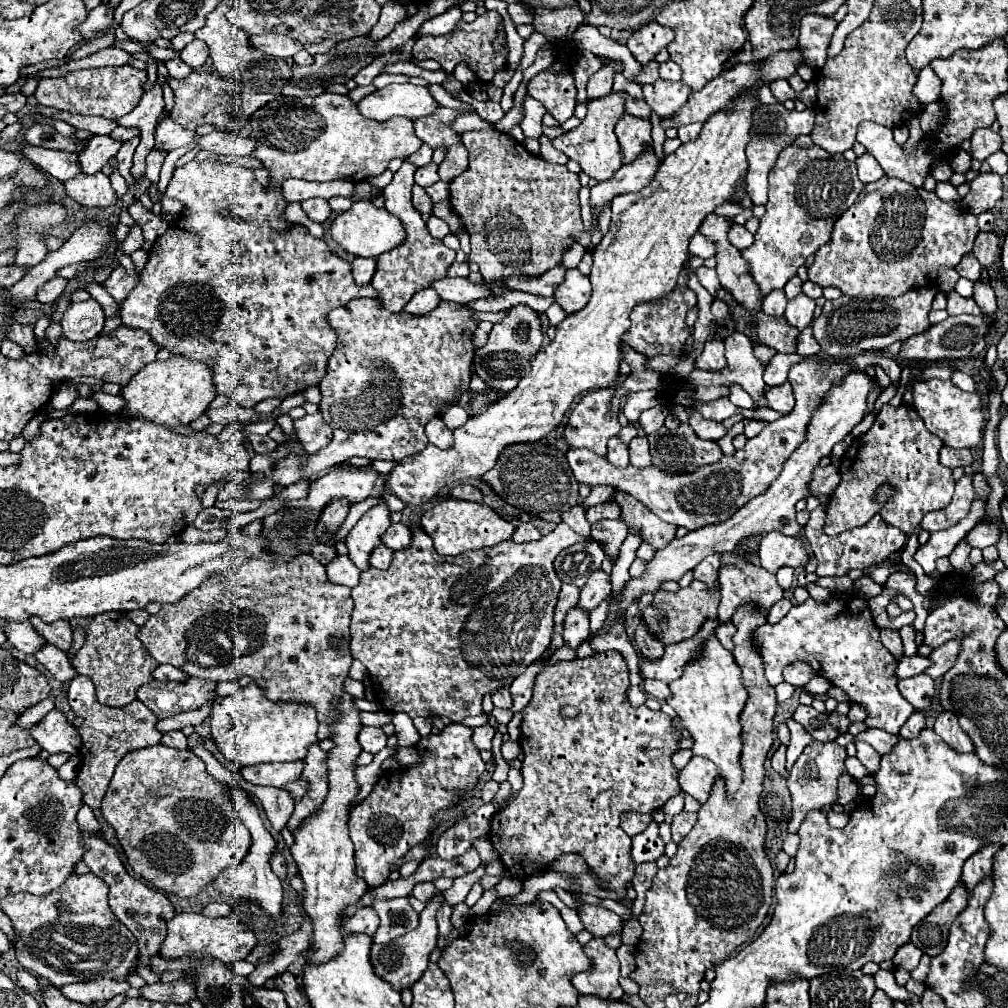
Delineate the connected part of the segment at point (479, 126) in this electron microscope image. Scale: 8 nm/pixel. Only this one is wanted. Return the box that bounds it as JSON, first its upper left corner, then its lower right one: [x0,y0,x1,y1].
[452,112,496,132]

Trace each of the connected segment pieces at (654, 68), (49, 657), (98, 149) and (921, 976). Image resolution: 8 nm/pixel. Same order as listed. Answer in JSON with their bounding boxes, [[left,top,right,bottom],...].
[[636,60,658,84],[34,644,76,682],[80,136,124,174],[912,956,930,982]]

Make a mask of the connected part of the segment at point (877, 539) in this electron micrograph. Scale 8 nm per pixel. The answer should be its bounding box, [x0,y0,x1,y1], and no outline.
[804,506,906,576]

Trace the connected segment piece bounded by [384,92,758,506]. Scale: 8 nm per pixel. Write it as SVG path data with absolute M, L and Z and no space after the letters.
M746 92L744 96L738 96L728 106L732 112L724 108L712 114L704 122L704 128L698 140L682 144L676 152L668 154L646 188L634 194L616 196L612 200L610 230L594 250L594 266L590 272L590 282L592 282L590 302L576 314L568 314L556 326L556 338L548 346L544 346L536 356L532 356L528 376L524 376L512 392L488 404L478 416L470 416L464 426L456 428L454 442L450 448L442 450L442 448L436 448L434 444L426 444L422 452L398 462L396 468L386 476L384 490L390 490L408 506L426 504L444 486L450 486L452 482L464 482L470 478L484 476L488 470L494 468L500 452L506 446L512 446L518 442L538 442L544 436L548 436L552 430L556 430L562 424L562 418L568 412L574 398L582 396L588 390L610 388L616 382L616 378L620 376L620 358L622 358L620 344L622 344L624 332L628 332L630 328L632 308L644 300L664 298L668 292L676 288L678 272L682 270L688 258L688 240L696 234L700 222L710 212L714 212L716 206L730 202L732 194L738 192L738 182L744 182L746 186L748 162L746 162L744 150L750 136L752 108L756 106L758 106L756 92Z

